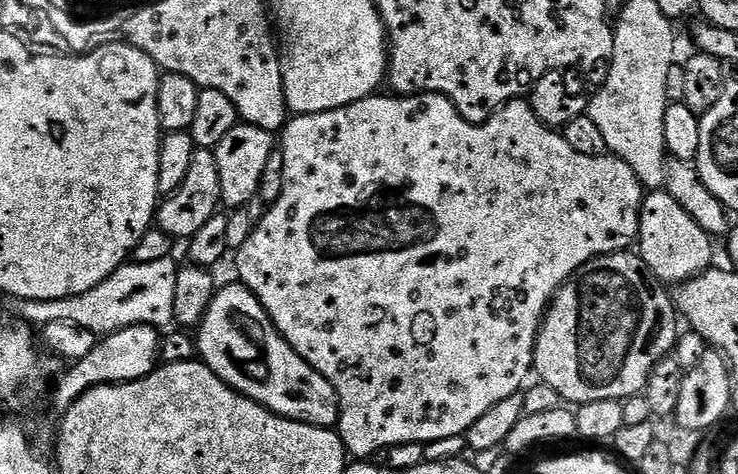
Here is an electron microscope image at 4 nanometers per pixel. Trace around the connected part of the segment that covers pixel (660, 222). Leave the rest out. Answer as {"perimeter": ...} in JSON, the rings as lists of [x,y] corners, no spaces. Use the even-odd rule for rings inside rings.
{"perimeter":[[[665,190],[649,191],[640,207],[638,254],[646,262],[656,279],[668,286],[679,286],[713,267],[713,237],[704,232]]]}

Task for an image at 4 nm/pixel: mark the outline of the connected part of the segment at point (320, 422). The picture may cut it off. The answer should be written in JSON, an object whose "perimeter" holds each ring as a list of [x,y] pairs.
{"perimeter":[[[233,282],[219,289],[209,308],[205,312],[204,320],[198,327],[198,356],[207,368],[222,382],[232,387],[234,392],[240,392],[246,398],[258,402],[263,408],[269,408],[284,416],[287,420],[297,420],[303,424],[313,424],[319,428],[335,429],[340,423],[340,399],[322,374],[314,370],[306,361],[298,355],[286,342],[286,338],[274,326],[274,322],[266,314],[262,302],[254,293],[239,282]]]}

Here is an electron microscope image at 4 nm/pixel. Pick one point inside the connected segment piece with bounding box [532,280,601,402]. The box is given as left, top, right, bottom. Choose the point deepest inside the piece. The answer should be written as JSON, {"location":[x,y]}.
{"location":[554,358]}

